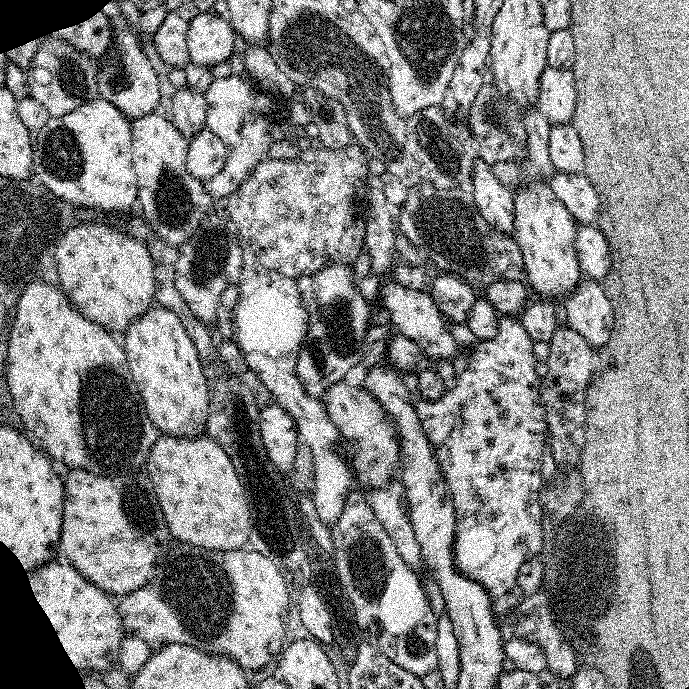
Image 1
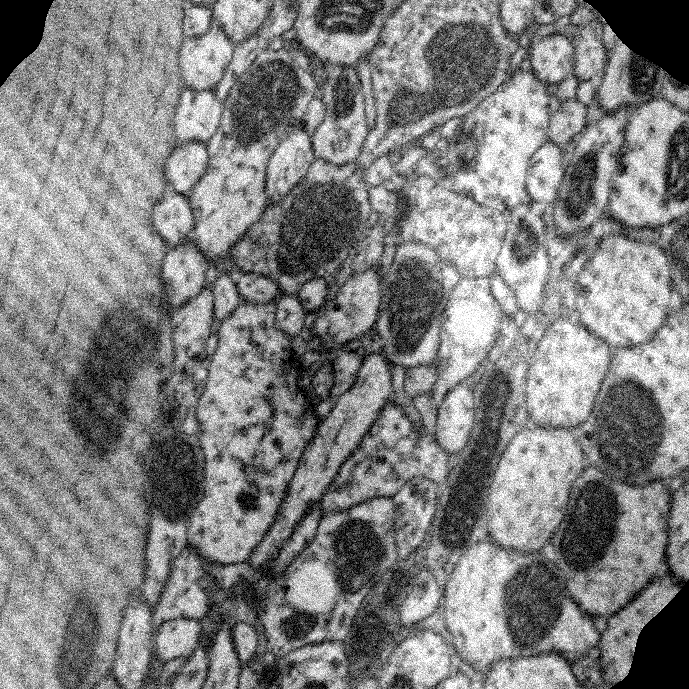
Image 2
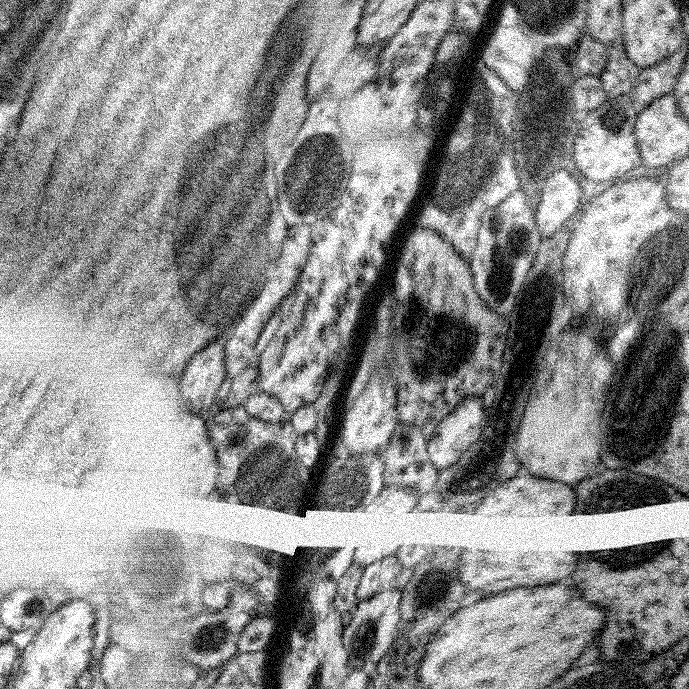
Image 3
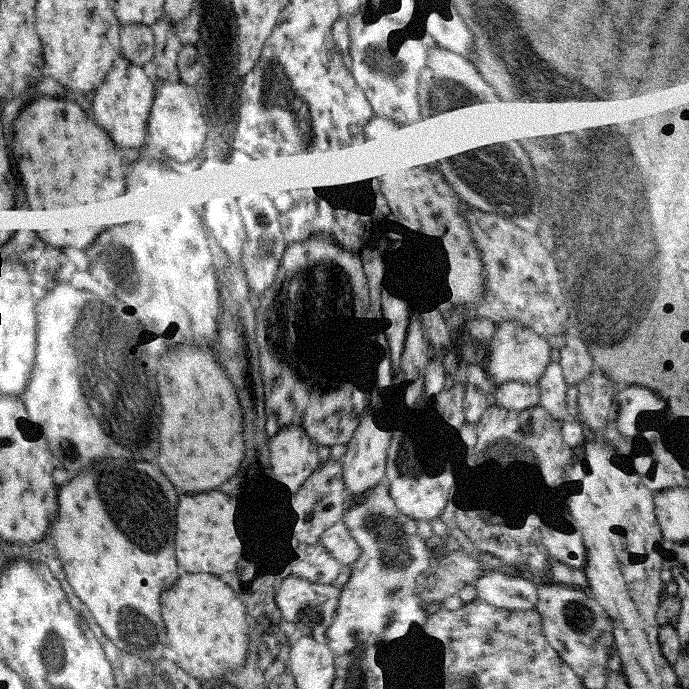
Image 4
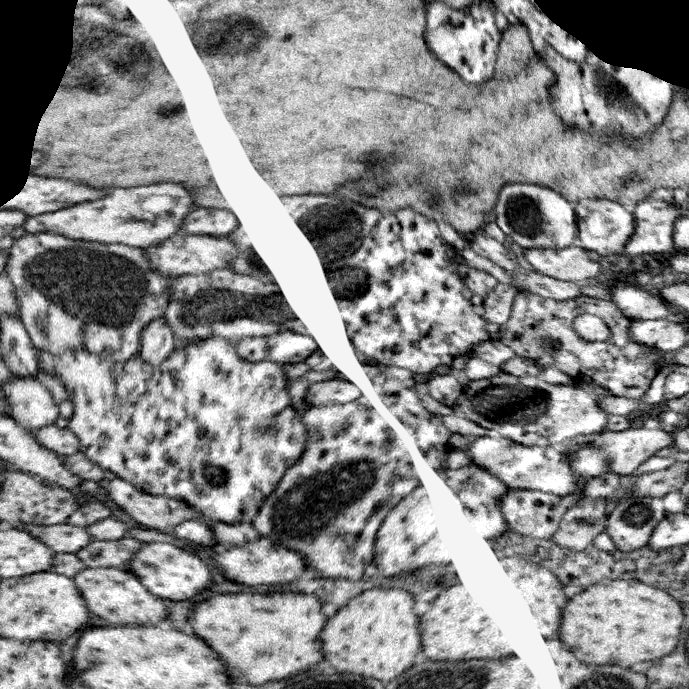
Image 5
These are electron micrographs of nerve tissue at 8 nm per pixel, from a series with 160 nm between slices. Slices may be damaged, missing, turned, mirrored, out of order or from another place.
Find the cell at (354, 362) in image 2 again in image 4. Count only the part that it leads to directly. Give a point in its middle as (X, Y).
(396, 316)

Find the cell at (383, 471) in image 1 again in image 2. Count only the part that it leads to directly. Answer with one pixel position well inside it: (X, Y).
(418, 379)

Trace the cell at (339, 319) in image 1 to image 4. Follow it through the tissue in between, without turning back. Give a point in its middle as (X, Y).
(376, 629)

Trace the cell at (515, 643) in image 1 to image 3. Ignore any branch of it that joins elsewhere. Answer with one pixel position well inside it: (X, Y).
(387, 8)

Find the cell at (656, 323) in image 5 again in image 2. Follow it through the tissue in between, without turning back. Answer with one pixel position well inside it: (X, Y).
(288, 164)

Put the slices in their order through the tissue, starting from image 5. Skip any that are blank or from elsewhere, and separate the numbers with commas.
5, 4, 3, 2, 1

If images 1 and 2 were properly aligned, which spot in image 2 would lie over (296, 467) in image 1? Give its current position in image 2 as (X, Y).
(437, 464)

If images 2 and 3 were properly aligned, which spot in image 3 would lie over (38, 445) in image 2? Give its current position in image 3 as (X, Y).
(183, 131)

